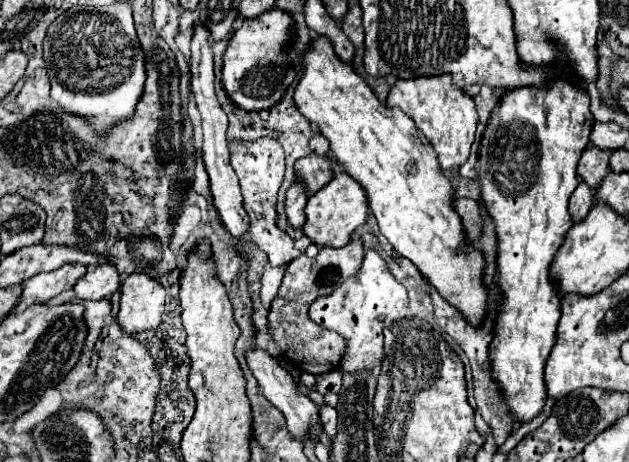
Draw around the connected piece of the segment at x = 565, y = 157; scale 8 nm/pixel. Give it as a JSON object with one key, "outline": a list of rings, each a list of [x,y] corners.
{"outline":[[[565,77],[553,81],[547,89],[523,87],[507,91],[501,103],[491,113],[491,119],[483,131],[481,155],[477,161],[477,175],[481,179],[483,203],[495,223],[499,237],[499,285],[503,291],[503,305],[495,325],[495,339],[491,343],[489,359],[493,377],[505,391],[505,403],[511,409],[513,419],[531,421],[545,405],[547,389],[543,381],[543,367],[555,343],[555,327],[559,323],[561,295],[557,285],[549,277],[549,267],[559,251],[571,223],[567,209],[569,195],[577,187],[577,163],[585,147],[589,145],[589,133],[595,119],[589,111],[589,95],[583,87],[573,87]]]}

